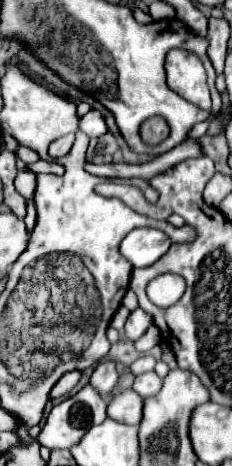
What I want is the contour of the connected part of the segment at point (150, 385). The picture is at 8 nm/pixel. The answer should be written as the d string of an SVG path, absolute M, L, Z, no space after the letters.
M145 372L145 374L137 376L135 384L133 384L133 390L143 398L155 396L159 392L159 388L161 388L161 378L155 372Z

